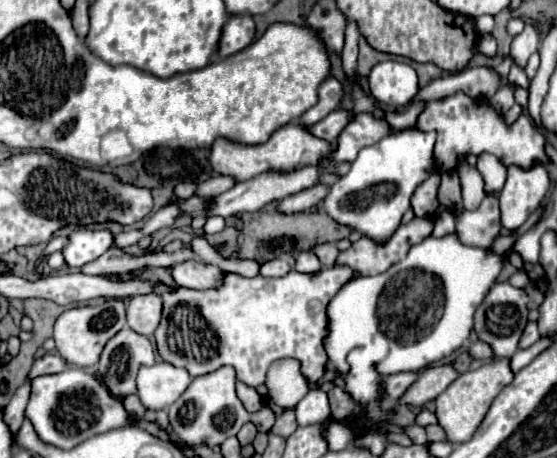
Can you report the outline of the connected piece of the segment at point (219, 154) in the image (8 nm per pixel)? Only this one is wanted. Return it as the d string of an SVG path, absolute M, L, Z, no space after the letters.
M288 123L278 131L274 131L274 135L270 135L270 139L260 145L244 145L244 143L240 145L230 139L216 139L208 149L210 151L208 159L214 171L222 175L232 175L238 181L246 181L264 171L294 171L298 167L318 163L318 159L330 153L330 149L332 147L326 141L310 135L300 123Z

